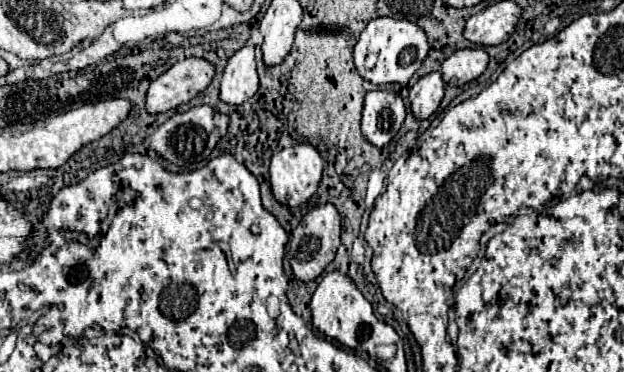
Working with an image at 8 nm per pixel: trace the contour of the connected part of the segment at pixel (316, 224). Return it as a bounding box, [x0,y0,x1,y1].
[288,203,340,281]

